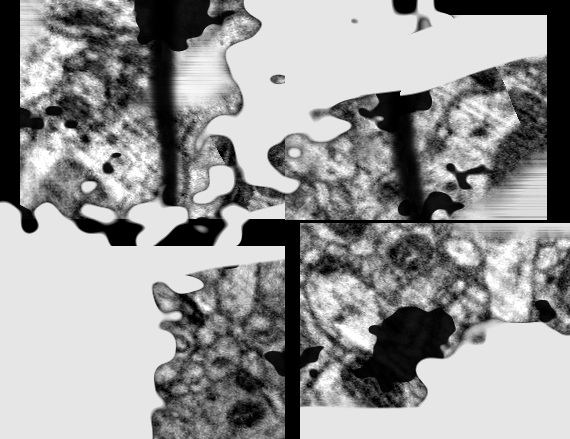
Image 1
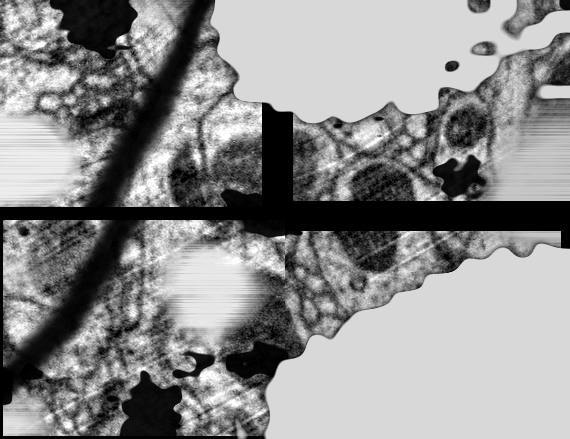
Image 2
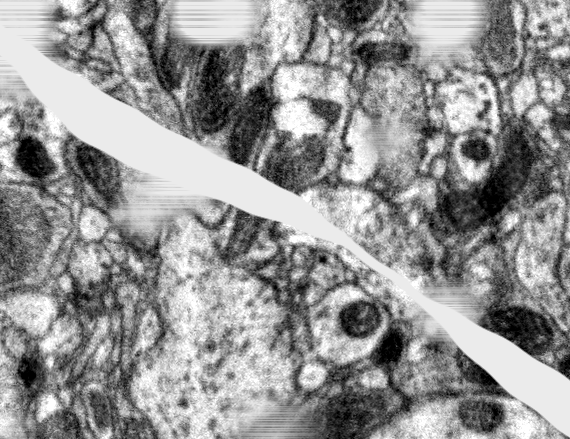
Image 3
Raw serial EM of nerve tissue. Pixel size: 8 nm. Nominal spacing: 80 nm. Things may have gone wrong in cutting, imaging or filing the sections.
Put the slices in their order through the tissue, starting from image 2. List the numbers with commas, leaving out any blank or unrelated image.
2, 1, 3

